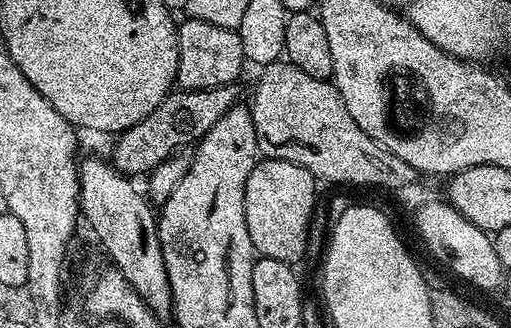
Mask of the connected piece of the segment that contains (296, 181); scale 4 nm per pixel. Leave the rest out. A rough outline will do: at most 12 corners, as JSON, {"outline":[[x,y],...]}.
{"outline":[[258,161],[245,219],[260,257],[297,264],[319,201],[299,164]]}

